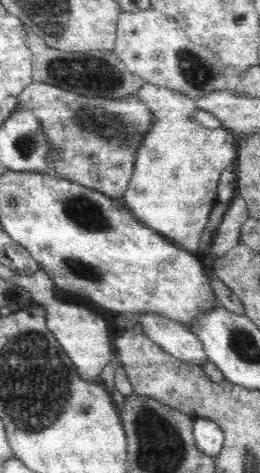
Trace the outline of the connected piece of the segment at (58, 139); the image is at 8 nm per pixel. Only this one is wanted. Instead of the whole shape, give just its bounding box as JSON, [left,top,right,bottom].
[16,82,153,202]

